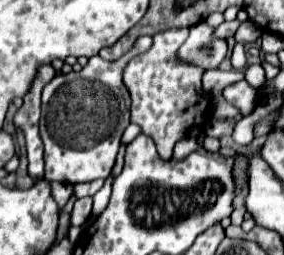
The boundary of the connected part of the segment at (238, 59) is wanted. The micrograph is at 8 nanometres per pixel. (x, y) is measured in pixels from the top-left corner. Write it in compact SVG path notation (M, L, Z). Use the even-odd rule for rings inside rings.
M245 42L236 43L231 56L231 64L234 68L241 69L246 67L247 57L245 52Z

